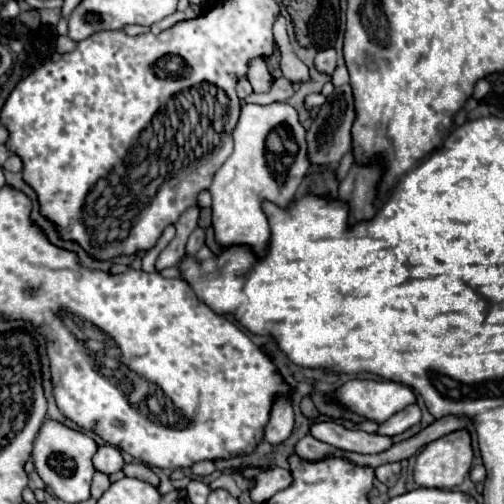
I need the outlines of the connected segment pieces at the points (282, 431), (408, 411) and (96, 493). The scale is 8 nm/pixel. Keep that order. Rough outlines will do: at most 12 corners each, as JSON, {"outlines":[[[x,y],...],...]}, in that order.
{"outlines":[[[285,398],[273,404],[265,440],[279,446],[293,434],[293,408]],[[417,404],[379,424],[375,434],[395,436],[419,424]],[[95,472],[91,498],[99,500],[109,486],[109,476]]]}

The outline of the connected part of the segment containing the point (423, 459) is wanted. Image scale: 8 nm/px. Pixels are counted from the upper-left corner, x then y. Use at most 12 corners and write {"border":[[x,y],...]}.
{"border":[[467,430],[451,432],[417,456],[413,480],[455,488],[473,462]]}

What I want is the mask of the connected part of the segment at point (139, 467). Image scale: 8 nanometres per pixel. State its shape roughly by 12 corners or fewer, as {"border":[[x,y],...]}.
{"border":[[125,464],[129,478],[159,486],[159,478],[145,464]]}

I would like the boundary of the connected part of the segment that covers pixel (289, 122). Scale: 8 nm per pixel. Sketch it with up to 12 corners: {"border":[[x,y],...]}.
{"border":[[291,104],[241,106],[209,188],[215,238],[265,246],[261,198],[309,170]]}

